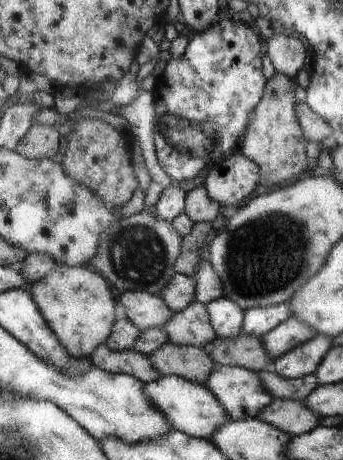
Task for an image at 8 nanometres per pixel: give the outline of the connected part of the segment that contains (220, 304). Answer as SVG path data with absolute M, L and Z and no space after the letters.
M223 298L213 300L205 305L205 309L213 328L219 337L240 335L243 330L245 311L236 302Z

